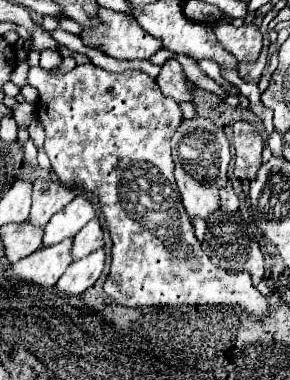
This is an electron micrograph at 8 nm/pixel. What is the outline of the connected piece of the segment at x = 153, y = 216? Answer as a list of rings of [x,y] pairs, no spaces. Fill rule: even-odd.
[[[88,62],[88,64],[78,64],[72,72],[66,72],[66,74],[50,74],[48,70],[42,70],[40,66],[34,66],[28,72],[28,84],[34,86],[40,92],[40,100],[36,104],[36,114],[38,114],[38,120],[46,128],[44,150],[50,158],[52,172],[58,176],[58,180],[62,184],[80,186],[86,192],[94,192],[100,200],[100,210],[102,210],[102,214],[106,218],[106,226],[112,234],[112,266],[110,266],[108,280],[104,284],[104,292],[112,300],[116,300],[122,306],[130,306],[130,308],[132,306],[182,306],[182,304],[232,304],[232,306],[240,306],[242,310],[246,310],[250,316],[254,316],[258,320],[262,320],[268,314],[266,298],[254,288],[254,284],[250,280],[250,274],[246,270],[220,268],[200,248],[200,242],[194,234],[192,220],[188,218],[188,214],[182,206],[182,198],[180,198],[180,192],[178,192],[176,180],[174,180],[174,162],[170,158],[170,138],[176,132],[176,126],[180,126],[182,112],[180,112],[180,106],[172,98],[168,98],[160,92],[154,78],[150,78],[148,74],[144,74],[140,70],[126,70],[126,72],[120,72],[120,74],[112,74],[112,72],[106,72],[104,68],[94,66],[92,62]]]

